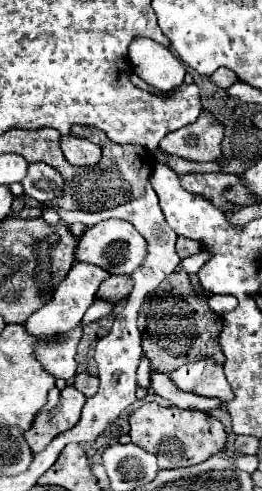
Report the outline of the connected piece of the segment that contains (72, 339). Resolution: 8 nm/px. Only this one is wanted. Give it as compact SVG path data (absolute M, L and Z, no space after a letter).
M83 323L73 327L71 331L61 335L61 343L51 345L37 345L35 357L43 365L47 373L51 373L55 379L73 379L77 373L77 361L75 361L75 347L83 335Z

